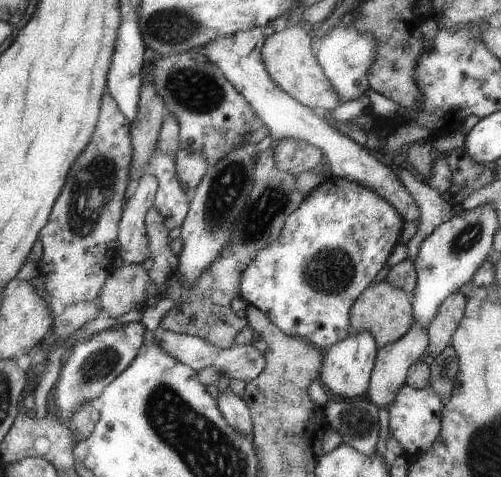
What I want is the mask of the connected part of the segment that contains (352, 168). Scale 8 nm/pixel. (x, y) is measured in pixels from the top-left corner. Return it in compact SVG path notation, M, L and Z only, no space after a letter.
M270 25L251 27L226 37L217 37L203 46L201 51L208 61L216 65L224 77L243 94L243 98L248 105L251 105L259 123L266 127L267 135L271 139L294 138L320 148L326 157L325 161L332 176L359 182L360 185L371 189L388 201L389 205L399 213L402 222L417 223L419 212L415 199L408 194L389 166L383 164L380 159L377 160L374 154L370 155L365 146L361 146L347 134L336 130L320 112L300 104L272 81L261 55L263 45L272 32Z

